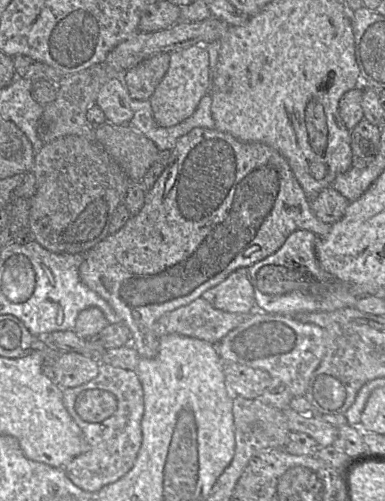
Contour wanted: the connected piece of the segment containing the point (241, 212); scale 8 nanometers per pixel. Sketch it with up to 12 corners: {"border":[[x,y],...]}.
{"border":[[194,128],[83,284],[154,323],[318,219],[275,149]]}

